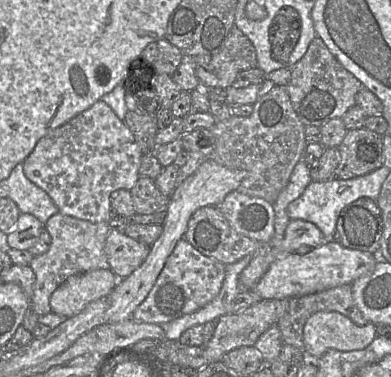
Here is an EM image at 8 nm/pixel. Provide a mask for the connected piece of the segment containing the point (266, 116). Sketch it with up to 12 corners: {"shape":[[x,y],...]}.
{"shape":[[284,86],[210,130],[207,157],[271,204],[307,146]]}

